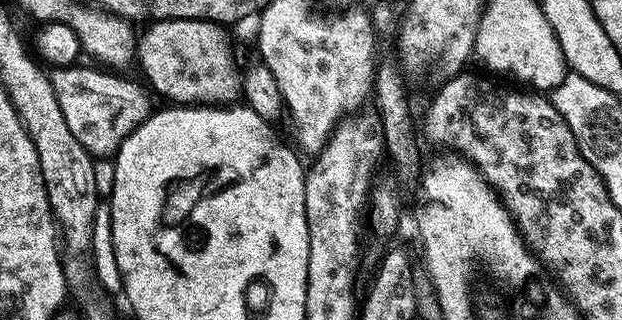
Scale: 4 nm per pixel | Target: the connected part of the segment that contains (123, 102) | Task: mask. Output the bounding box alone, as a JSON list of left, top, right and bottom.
[50,67,152,158]

